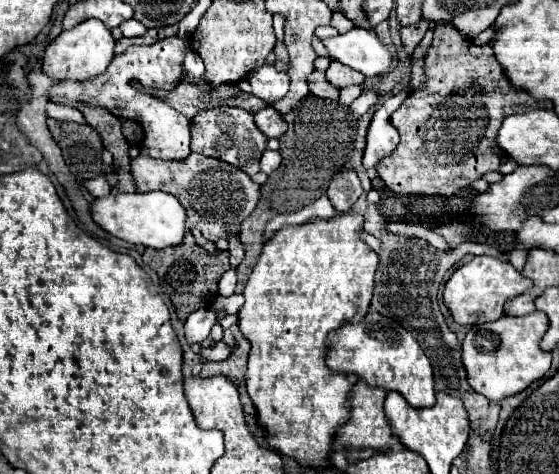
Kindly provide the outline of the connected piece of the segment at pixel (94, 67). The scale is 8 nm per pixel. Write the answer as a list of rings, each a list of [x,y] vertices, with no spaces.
[[[86,20],[72,30],[62,32],[54,42],[46,46],[46,54],[42,58],[42,72],[54,78],[56,82],[62,80],[74,80],[74,82],[86,82],[92,80],[100,74],[106,72],[110,60],[112,60],[112,50],[114,50],[116,40],[112,38],[110,30],[100,22],[100,20]]]

